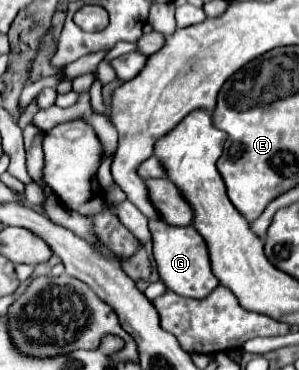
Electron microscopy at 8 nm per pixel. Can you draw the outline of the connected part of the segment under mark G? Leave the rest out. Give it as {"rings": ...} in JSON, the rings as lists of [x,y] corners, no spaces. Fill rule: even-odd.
{"rings":[[[154,224],[150,232],[154,238],[156,268],[158,268],[160,280],[166,284],[168,290],[178,292],[178,296],[184,296],[184,298],[204,298],[218,286],[218,280],[210,270],[206,242],[192,226]]]}

